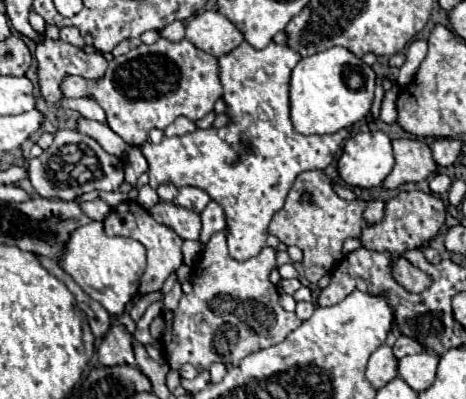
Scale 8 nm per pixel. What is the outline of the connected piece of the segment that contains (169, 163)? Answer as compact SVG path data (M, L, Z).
M242 42L230 54L218 60L220 84L224 88L224 102L228 104L230 124L224 128L206 128L194 130L192 134L166 138L160 144L146 142L142 148L150 168L150 186L158 188L162 184L174 184L176 188L194 186L204 190L210 200L218 202L226 214L226 232L228 232L228 252L234 260L242 262L256 256L266 246L268 224L272 216L284 206L286 194L294 184L294 178L304 170L324 170L336 156L340 144L346 140L348 130L338 130L326 136L302 136L294 130L290 122L290 100L288 100L288 84L290 72L300 62L300 54L294 52L286 44L270 42L264 50L252 48L248 42Z

